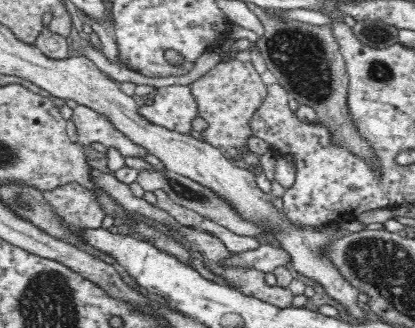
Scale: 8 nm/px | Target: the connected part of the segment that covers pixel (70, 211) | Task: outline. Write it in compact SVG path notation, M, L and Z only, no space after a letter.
M70 183L52 191L42 192L62 223L73 229L98 229L104 212L89 191Z

